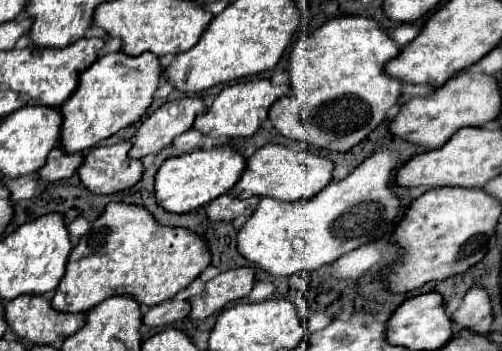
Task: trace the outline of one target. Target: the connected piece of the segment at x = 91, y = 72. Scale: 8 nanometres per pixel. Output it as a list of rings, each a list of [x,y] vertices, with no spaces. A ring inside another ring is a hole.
[[[113,52],[97,58],[95,64],[91,64],[79,76],[79,88],[73,92],[71,100],[67,100],[61,106],[63,148],[67,152],[83,152],[83,150],[95,148],[101,140],[113,136],[127,124],[139,122],[145,110],[153,102],[161,76],[163,76],[163,68],[159,64],[159,58],[151,52],[145,52],[139,56]]]

